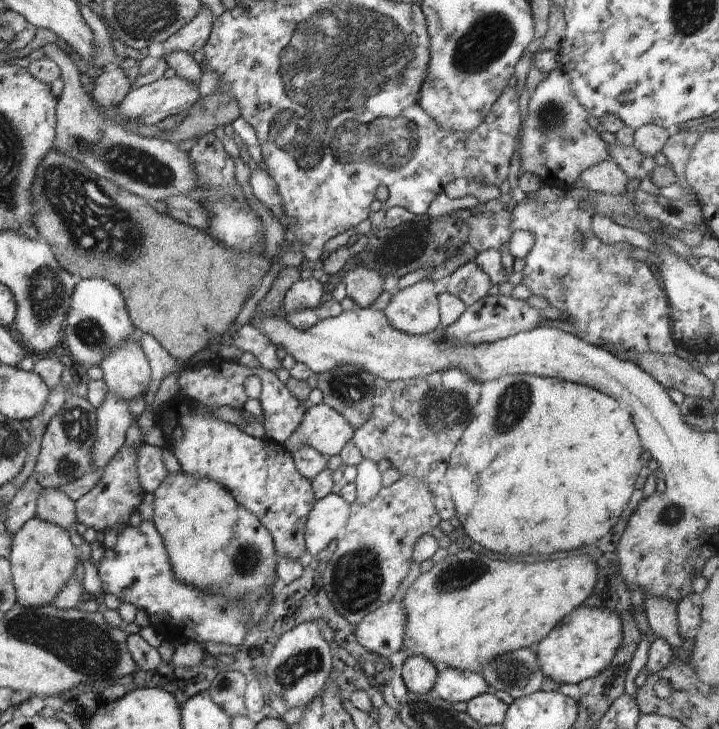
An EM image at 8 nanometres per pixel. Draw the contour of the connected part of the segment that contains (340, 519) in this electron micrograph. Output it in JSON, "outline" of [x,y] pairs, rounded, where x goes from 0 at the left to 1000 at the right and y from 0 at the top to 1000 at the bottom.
{"outline":[[[466,676],[437,690],[424,719],[424,749],[434,763],[453,754],[465,738],[476,735],[487,701],[488,691]]]}

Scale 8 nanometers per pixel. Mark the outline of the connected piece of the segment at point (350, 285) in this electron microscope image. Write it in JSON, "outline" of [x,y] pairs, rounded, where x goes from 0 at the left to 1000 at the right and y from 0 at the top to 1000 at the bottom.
{"outline":[[[494,364],[480,376],[483,406],[487,406],[497,421],[509,424],[534,399],[533,384],[527,373],[505,364]]]}

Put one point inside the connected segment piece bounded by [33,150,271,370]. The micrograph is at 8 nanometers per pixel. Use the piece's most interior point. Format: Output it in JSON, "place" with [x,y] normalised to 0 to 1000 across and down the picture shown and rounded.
{"place":[252,392]}

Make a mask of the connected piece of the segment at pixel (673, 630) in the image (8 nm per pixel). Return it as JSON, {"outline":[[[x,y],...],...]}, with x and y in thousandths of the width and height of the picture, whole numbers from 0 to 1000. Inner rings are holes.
{"outline":[[[910,816],[896,818],[896,829],[905,867],[912,870],[915,877],[926,877],[939,896],[950,881],[950,875],[943,870],[942,829]]]}

